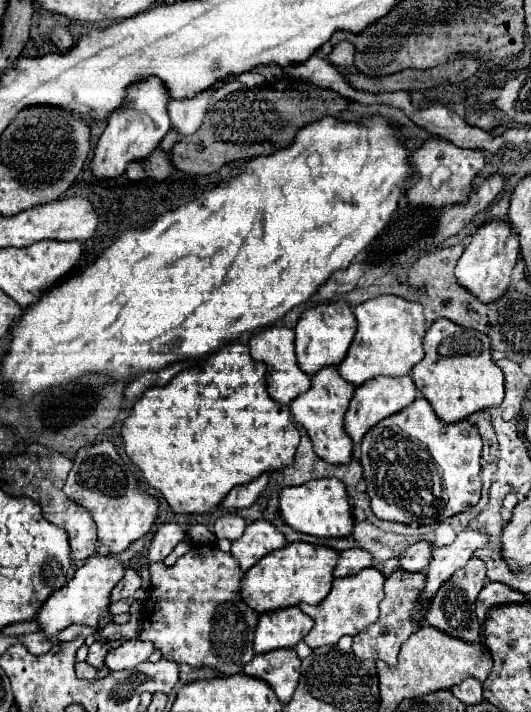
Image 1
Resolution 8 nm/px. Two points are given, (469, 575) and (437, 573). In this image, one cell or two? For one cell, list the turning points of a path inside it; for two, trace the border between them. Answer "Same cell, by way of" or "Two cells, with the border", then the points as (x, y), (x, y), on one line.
Two cells, with the border (428, 612), (431, 601), (435, 598), (437, 591), (443, 586), (443, 583), (448, 581), (457, 569), (464, 567), (469, 562), (469, 559), (473, 557)

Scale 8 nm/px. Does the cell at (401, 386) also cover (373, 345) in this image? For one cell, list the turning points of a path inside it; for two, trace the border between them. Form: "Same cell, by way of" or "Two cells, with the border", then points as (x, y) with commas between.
Two cells, with the border (356, 388), (361, 387), (361, 385), (364, 385), (367, 381), (370, 381), (371, 379), (375, 379), (375, 377), (402, 377), (405, 375), (410, 375)

